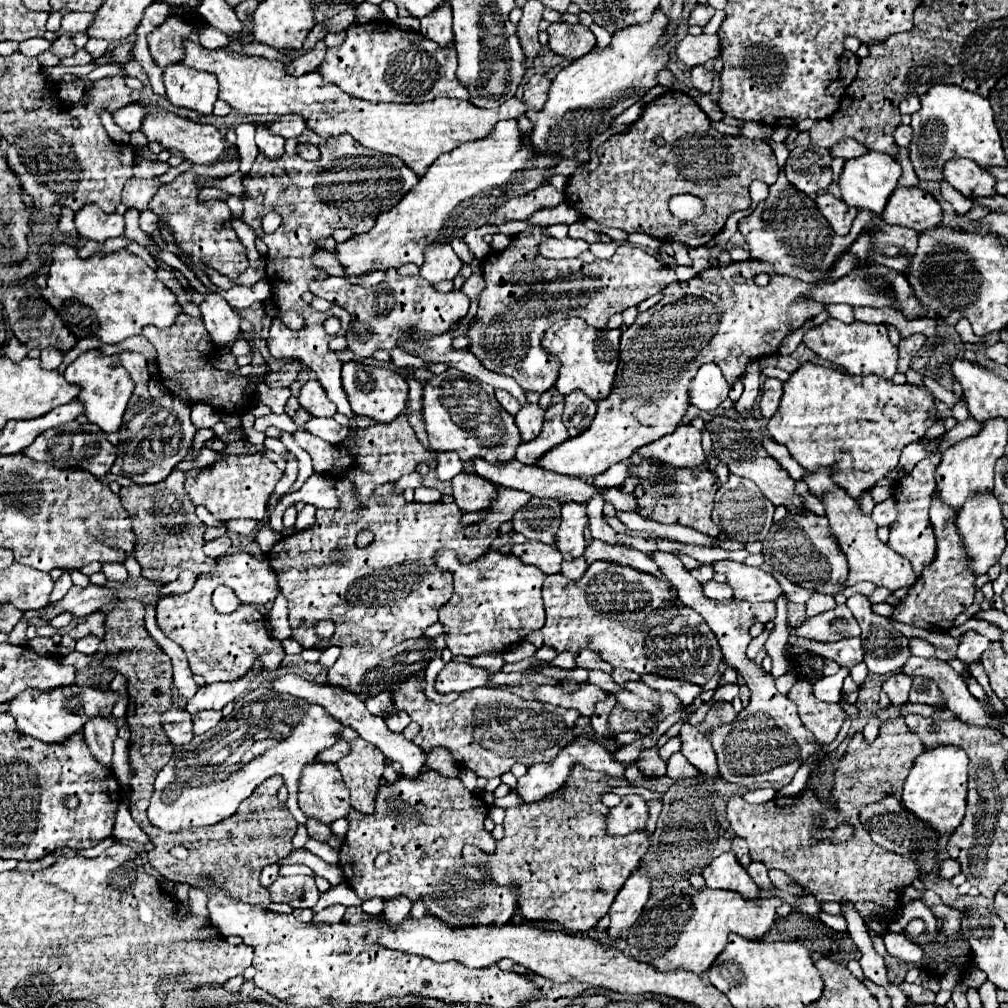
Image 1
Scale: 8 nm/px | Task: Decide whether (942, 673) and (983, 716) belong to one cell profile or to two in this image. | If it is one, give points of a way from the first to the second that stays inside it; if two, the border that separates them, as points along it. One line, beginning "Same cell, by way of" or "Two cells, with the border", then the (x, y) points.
Same cell, by way of (964, 696)

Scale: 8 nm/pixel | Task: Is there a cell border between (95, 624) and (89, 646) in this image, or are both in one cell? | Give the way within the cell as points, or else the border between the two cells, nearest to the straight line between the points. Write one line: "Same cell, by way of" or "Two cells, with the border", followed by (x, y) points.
Two cells, with the border (75, 649), (76, 643), (79, 640), (81, 640), (81, 638), (85, 638), (86, 635), (96, 636), (97, 638), (99, 638), (100, 641)

